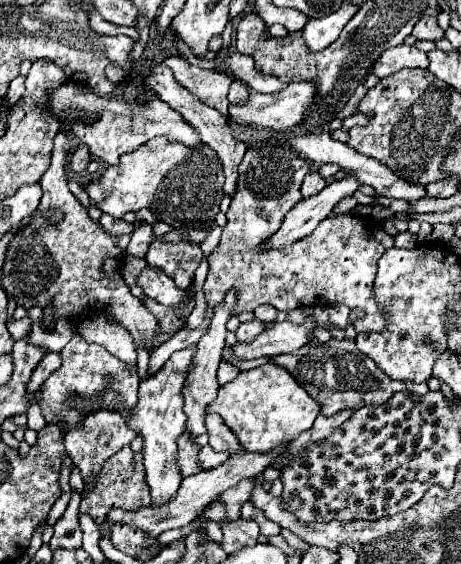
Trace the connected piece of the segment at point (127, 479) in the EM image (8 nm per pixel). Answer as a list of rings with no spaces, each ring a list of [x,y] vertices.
[[[130,446],[116,452],[112,458],[108,458],[102,464],[100,476],[94,478],[94,482],[88,482],[82,490],[82,502],[80,512],[86,512],[94,518],[96,524],[100,524],[100,518],[108,514],[110,508],[124,508],[124,510],[138,510],[140,506],[150,506],[150,494],[148,484],[144,480],[144,466],[142,466],[142,454],[132,452]]]

